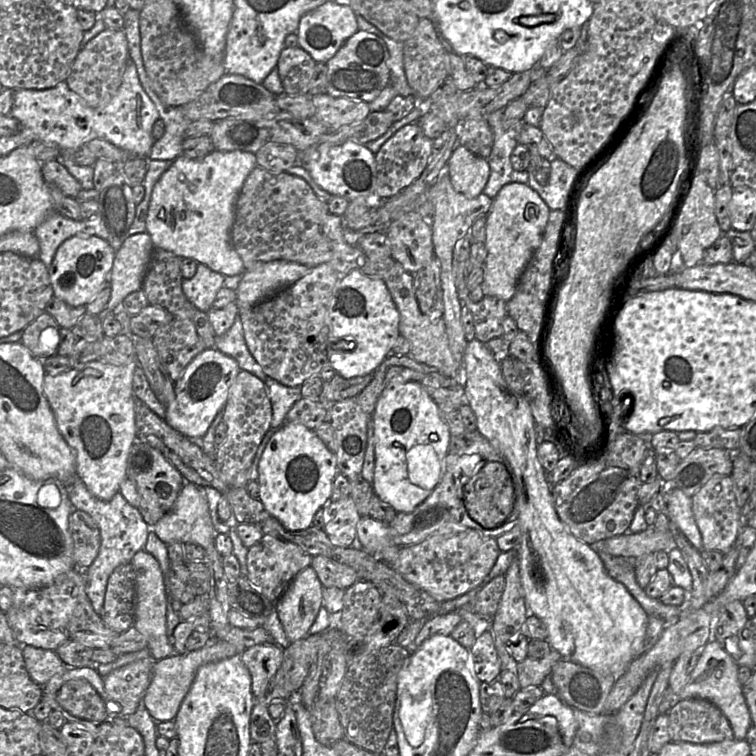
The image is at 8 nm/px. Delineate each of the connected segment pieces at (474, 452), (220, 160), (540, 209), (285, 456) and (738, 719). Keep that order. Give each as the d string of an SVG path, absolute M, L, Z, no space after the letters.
M487 439L481 441L474 441L469 443L465 449L459 453L448 453L445 457L446 472L444 473L440 483L434 489L434 491L419 505L412 513L398 512L394 520L389 524L389 540L396 546L409 546L417 544L425 540L430 535L436 534L450 534L457 533L467 529L473 529L480 532L484 536L497 538L505 531L512 529L516 523L508 523L503 527L494 529L486 529L474 521L468 514L464 501L463 501L463 487L468 480L475 475L487 462L497 461L502 462L504 465L503 458L494 449L494 447L488 442Z
M212 151L200 159L179 155L155 184L149 204L146 232L155 248L192 258L224 276L245 272L231 242L236 203L243 184L257 167L256 155L247 151Z
M512 182L499 191L487 215L487 255L481 284L485 295L496 296L505 302L513 296L523 270L542 242L550 211L543 198L528 184Z
M284 423L270 438L259 460L258 499L263 503L267 512L287 530L305 530L312 526L316 512L330 501L333 482L338 472L335 453L325 446L314 430L300 423Z
M709 640L701 650L701 655L691 675L679 694L681 700L699 697L718 706L728 718L736 739L745 740L752 723L751 714L743 695L743 686L738 680L739 665L716 640Z

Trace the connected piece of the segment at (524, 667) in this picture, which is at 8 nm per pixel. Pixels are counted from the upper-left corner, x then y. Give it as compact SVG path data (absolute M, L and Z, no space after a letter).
M551 649L550 652L542 658L532 659L526 657L517 663L516 674L521 689L533 686L540 686L544 678L550 675L553 665L562 659L560 653Z

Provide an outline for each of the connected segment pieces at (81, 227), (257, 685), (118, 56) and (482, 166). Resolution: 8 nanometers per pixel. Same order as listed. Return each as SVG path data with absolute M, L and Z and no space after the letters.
M52 211L34 231L38 243L38 259L49 269L59 246L73 236L97 236L108 241L109 233L102 217L75 221Z
M274 641L254 645L241 653L242 662L251 675L251 690L255 698L264 694L283 660L284 648Z
M106 28L79 51L66 82L88 106L101 109L109 103L119 89L129 60L128 41L124 30Z
M463 145L453 152L444 173L450 177L454 189L468 198L483 193L490 177L490 165Z

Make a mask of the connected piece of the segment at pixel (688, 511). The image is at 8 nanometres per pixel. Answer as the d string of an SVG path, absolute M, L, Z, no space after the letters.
M667 488L665 502L669 520L675 523L688 542L700 551L702 549L702 540L693 516L692 498L680 489Z

